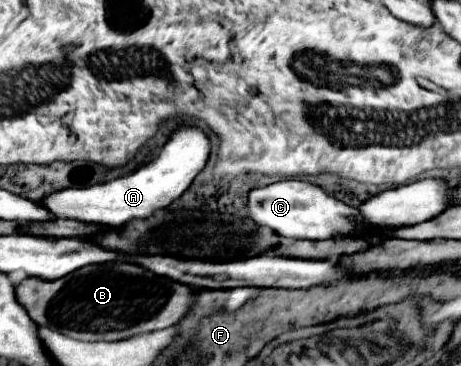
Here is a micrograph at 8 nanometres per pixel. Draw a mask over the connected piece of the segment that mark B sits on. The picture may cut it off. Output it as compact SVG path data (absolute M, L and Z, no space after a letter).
M128 262L84 266L54 282L28 278L16 288L16 298L38 326L82 342L118 342L174 326L192 304L188 286Z

